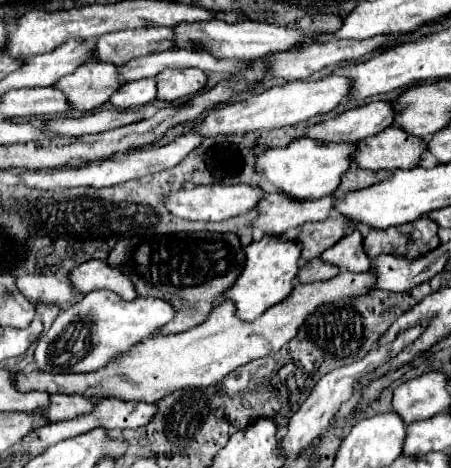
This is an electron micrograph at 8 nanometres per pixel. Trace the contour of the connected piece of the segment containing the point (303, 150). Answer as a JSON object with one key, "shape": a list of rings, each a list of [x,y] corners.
{"shape":[[[294,139],[284,147],[266,149],[256,159],[256,173],[260,175],[258,187],[264,193],[272,193],[272,187],[280,193],[286,193],[294,199],[318,199],[324,195],[332,195],[338,185],[340,177],[348,169],[350,155],[354,153],[354,143],[324,143],[316,139]]]}

